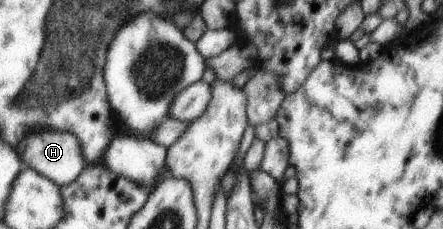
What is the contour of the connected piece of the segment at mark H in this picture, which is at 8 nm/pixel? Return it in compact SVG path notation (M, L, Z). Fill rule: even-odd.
M37 130L37 132L29 134L27 138L23 138L23 142L19 144L19 154L21 154L23 165L37 170L42 176L55 181L61 188L75 182L86 168L81 142L71 132L59 132L59 130L41 130L39 132Z

